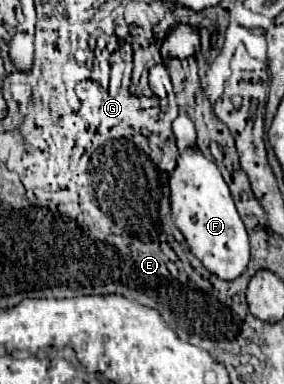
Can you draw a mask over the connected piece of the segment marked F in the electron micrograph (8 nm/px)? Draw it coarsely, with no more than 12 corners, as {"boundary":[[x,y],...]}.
{"boundary":[[188,114],[170,208],[194,256],[222,280],[250,260],[246,228]]}

